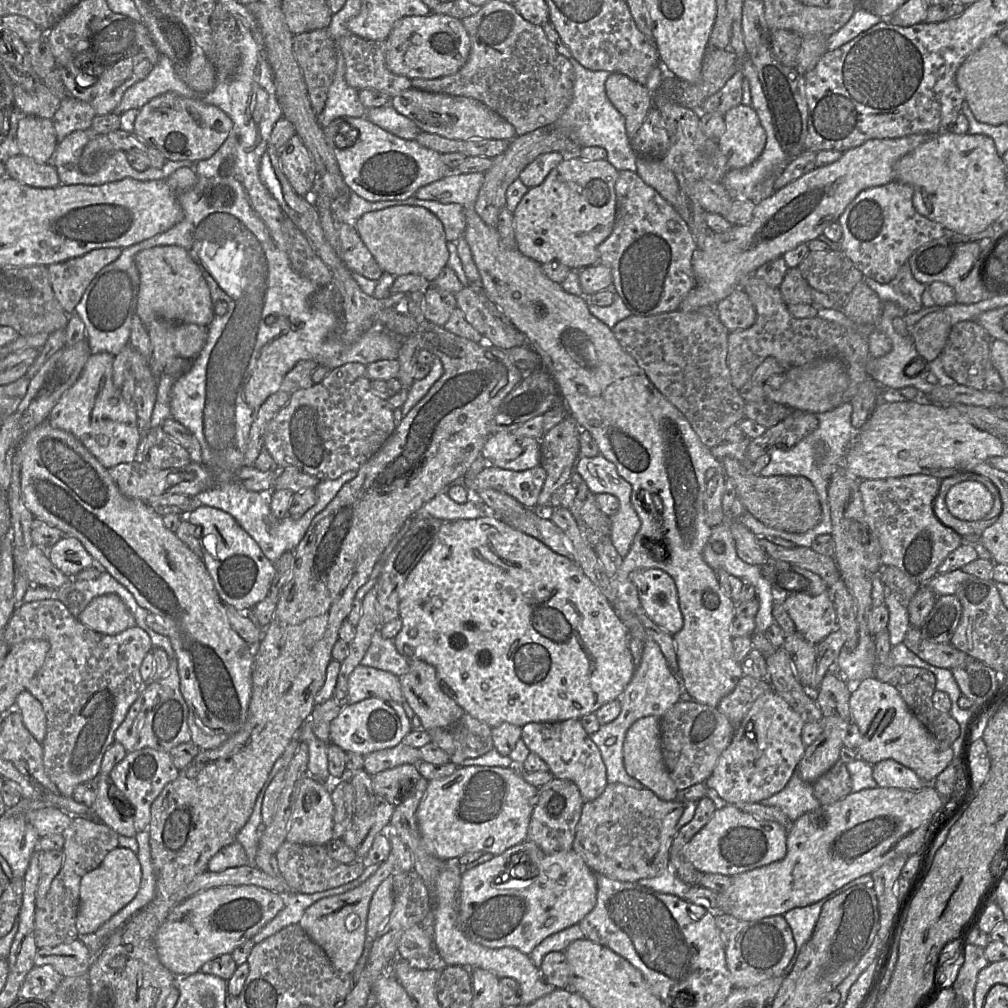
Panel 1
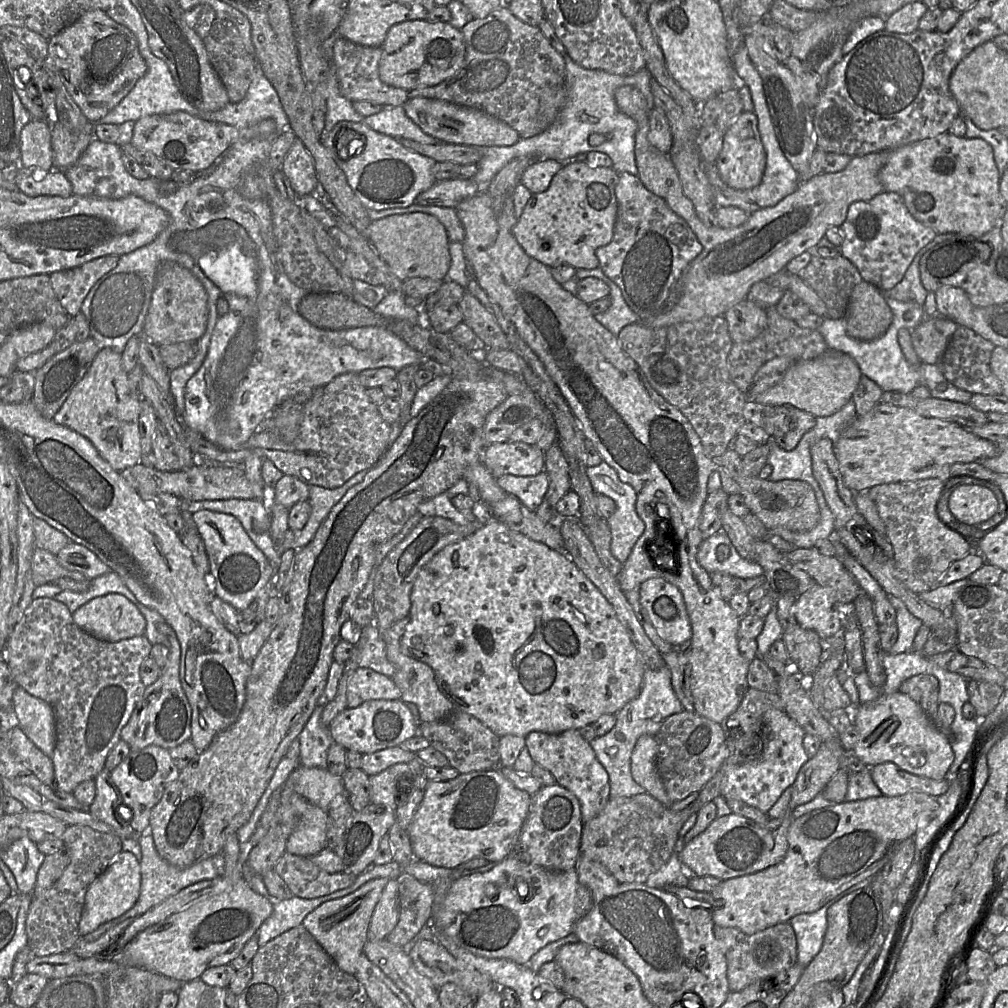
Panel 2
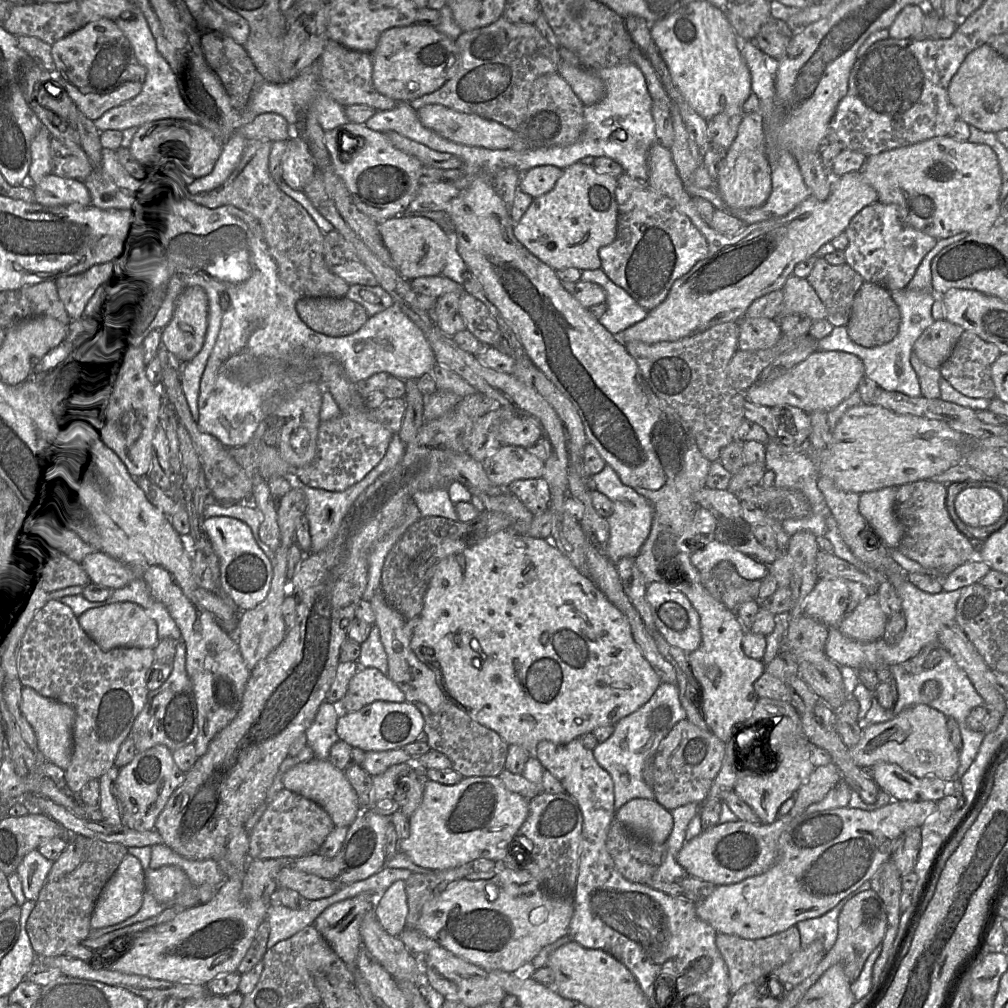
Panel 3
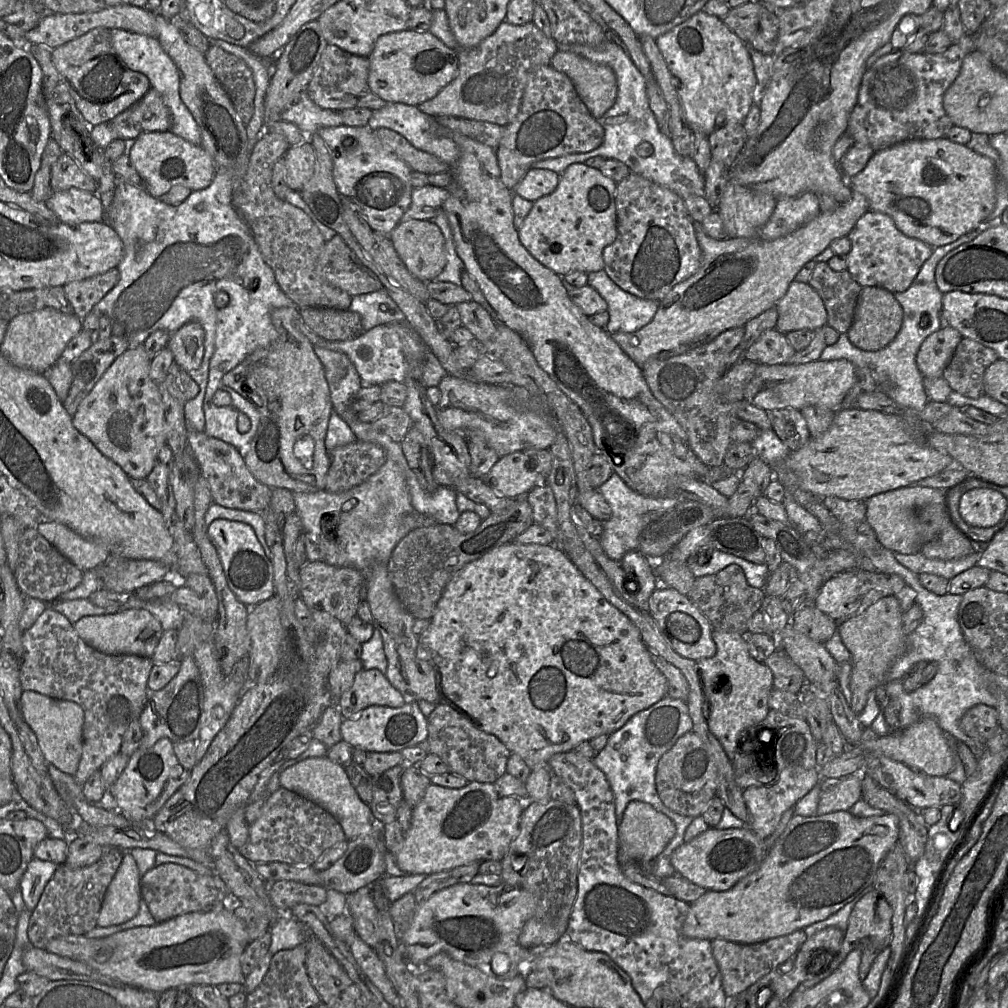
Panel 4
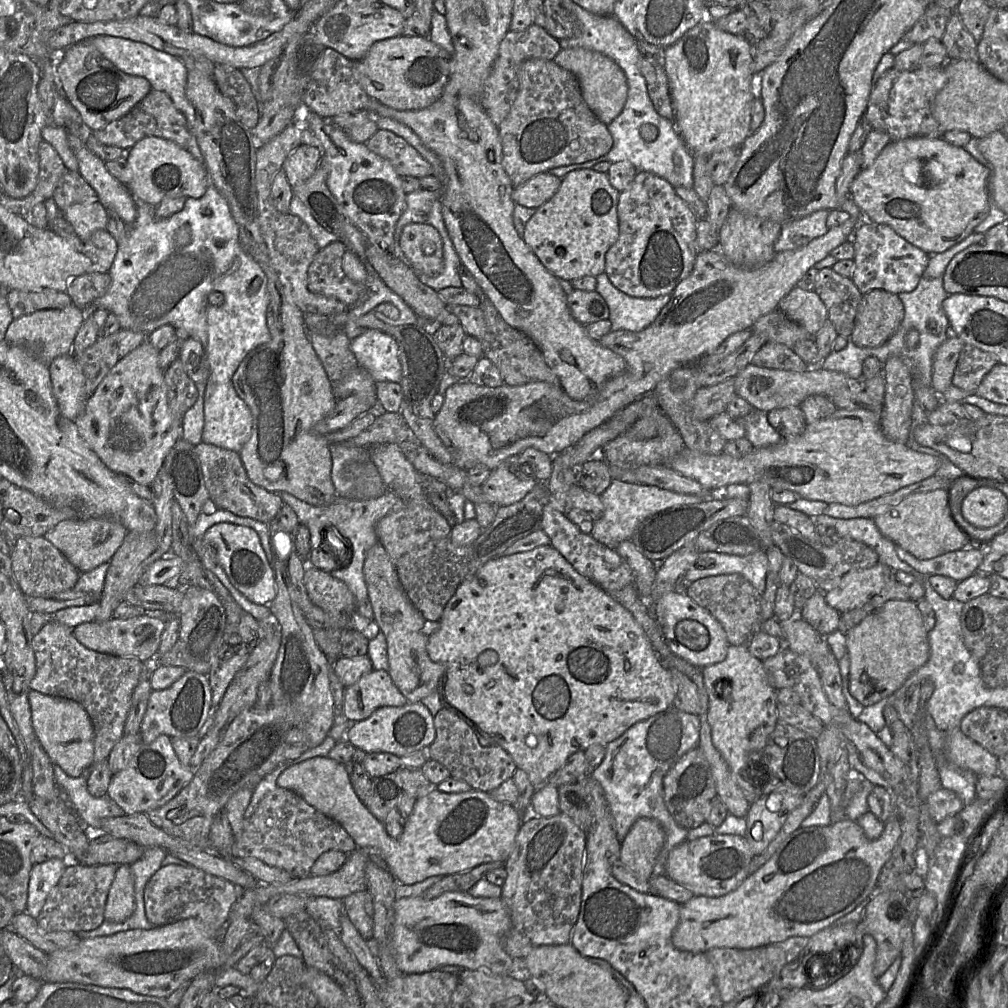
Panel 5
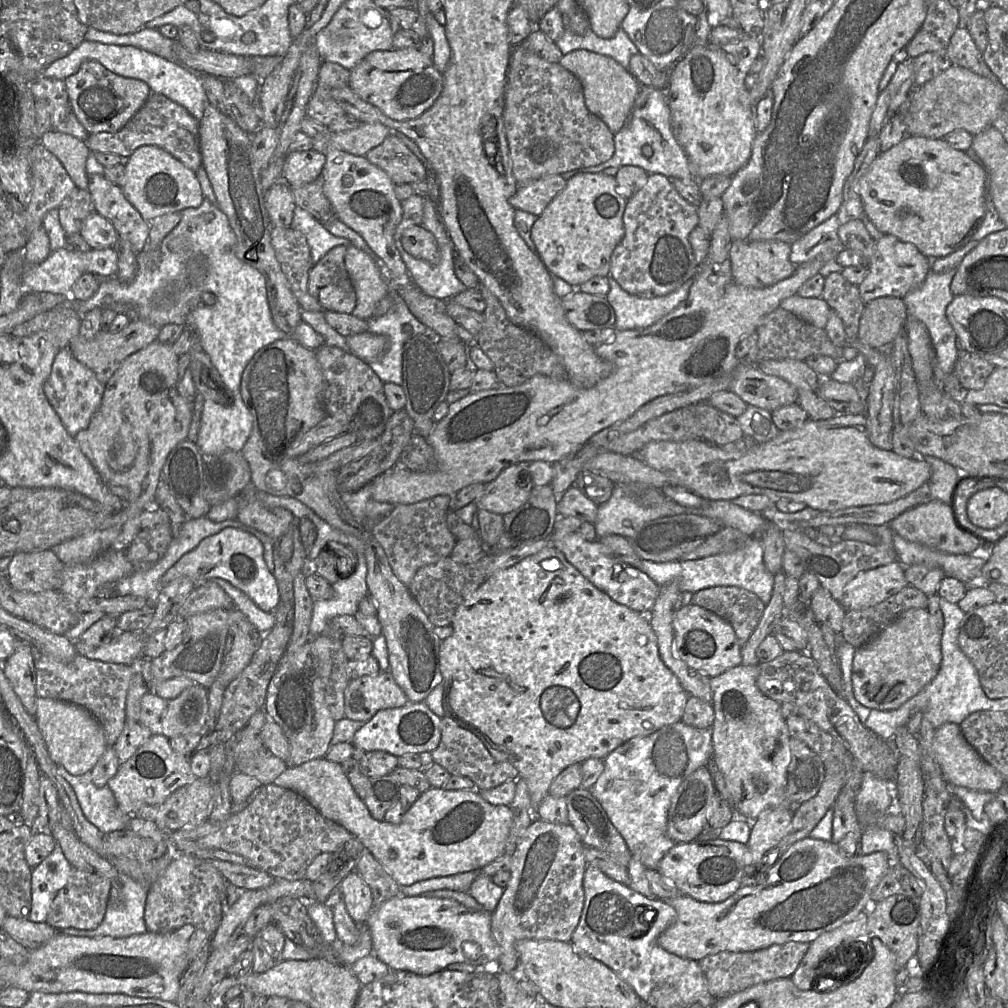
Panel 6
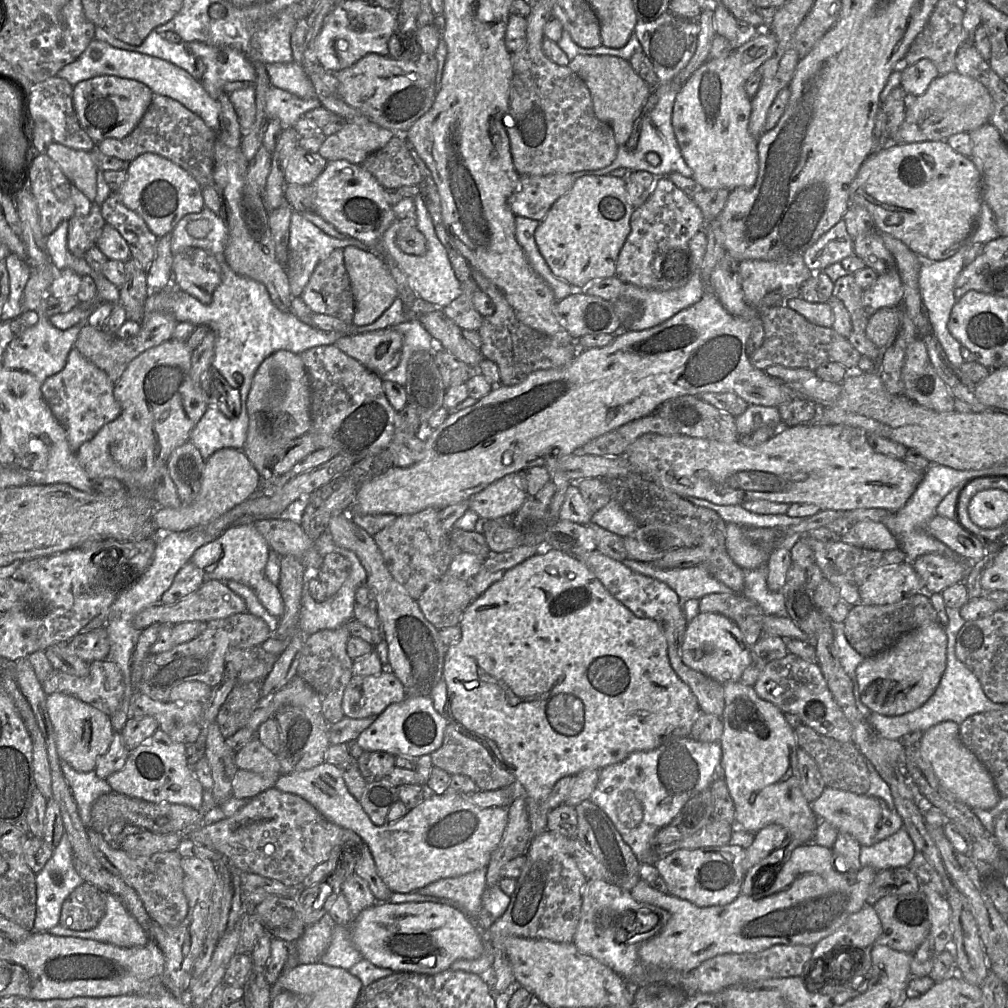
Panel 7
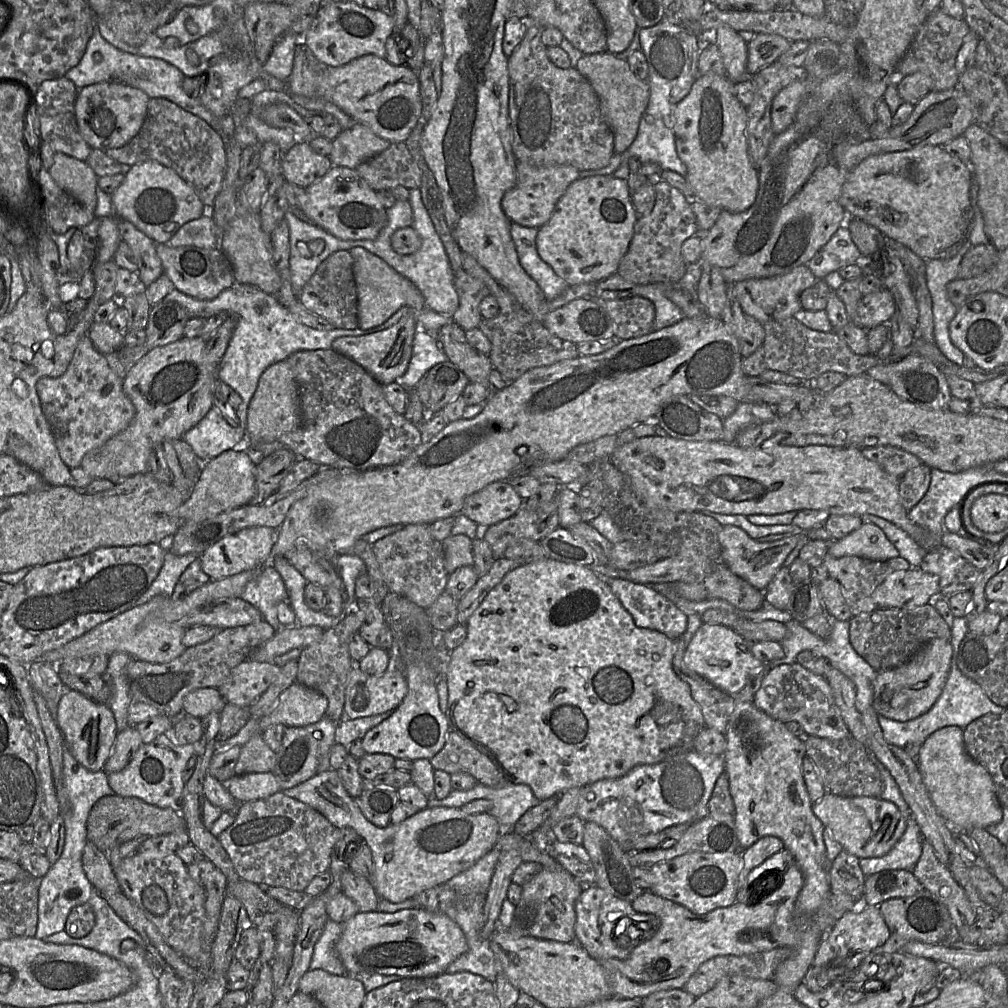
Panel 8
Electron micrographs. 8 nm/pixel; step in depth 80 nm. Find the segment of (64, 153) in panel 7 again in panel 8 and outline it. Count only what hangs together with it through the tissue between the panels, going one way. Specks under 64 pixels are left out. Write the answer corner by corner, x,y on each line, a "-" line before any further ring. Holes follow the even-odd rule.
55,152
54,163
49,172
59,187
95,215
98,177
86,161

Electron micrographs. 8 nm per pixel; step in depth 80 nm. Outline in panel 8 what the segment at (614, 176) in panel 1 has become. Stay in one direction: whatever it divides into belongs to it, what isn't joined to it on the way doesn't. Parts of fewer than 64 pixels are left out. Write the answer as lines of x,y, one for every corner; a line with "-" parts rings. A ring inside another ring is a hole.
613,175
578,178
558,200
548,222
538,229
536,249
569,286
597,283
616,273
638,217
626,180

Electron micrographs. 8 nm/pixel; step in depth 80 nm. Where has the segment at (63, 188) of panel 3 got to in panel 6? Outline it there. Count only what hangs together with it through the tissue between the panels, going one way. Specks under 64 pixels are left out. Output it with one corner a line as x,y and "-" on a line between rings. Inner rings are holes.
96,211
86,217
80,235
93,249
115,248
119,240
112,223

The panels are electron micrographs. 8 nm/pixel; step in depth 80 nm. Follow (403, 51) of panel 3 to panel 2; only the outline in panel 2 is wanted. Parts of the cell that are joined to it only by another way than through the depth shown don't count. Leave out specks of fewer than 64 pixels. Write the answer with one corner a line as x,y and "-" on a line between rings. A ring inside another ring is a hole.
408,20
390,27
381,45
379,77
387,85
413,90
435,86
457,74
465,58
465,42
461,30
449,22

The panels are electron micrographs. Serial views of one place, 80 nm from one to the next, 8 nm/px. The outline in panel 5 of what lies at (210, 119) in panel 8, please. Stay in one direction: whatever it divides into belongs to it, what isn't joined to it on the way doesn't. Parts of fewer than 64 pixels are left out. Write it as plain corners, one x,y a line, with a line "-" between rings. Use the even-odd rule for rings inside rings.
99,35
90,39
97,50
121,71
135,76
146,78
152,89
165,92
172,100
175,107
183,113
187,120
187,127
190,132
188,151
195,155
195,158
202,161
202,154
196,139
196,112
192,103
186,97
187,68
183,61
171,54
157,50
152,46
112,35

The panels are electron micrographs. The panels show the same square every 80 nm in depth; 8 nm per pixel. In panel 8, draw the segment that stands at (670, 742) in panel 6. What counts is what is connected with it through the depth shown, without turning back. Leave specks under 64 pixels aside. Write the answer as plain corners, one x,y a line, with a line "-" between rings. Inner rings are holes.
695,750
676,754
652,765
640,765
616,779
602,779
584,786
576,808
583,822
595,822
620,845
650,833
660,832
677,824
691,824
708,815
708,802
719,776
725,771
723,755
702,755

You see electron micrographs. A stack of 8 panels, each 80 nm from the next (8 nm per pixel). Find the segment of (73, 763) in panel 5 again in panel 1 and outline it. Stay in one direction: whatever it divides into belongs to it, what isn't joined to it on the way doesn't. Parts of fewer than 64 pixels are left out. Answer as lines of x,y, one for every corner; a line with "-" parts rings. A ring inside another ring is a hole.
23,690
18,695
13,710
21,713
25,727
39,743
42,743
47,731
42,704
28,690

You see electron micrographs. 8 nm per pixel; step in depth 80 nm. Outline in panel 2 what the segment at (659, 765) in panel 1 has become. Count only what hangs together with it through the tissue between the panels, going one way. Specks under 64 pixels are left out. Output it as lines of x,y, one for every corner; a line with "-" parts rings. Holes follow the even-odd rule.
642,735
638,738
631,754
630,770
633,779
666,808
673,803
665,790
657,769
657,739

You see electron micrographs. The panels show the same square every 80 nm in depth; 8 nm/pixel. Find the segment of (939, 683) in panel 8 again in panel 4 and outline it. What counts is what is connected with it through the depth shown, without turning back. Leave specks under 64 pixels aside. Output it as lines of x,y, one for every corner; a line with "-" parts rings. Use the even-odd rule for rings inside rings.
888,596
879,599
859,615
848,617
838,623
841,639
851,653
852,699
849,706
856,715
866,706
868,693
878,686
885,685
887,671
905,650
907,635
902,629
903,613
896,596

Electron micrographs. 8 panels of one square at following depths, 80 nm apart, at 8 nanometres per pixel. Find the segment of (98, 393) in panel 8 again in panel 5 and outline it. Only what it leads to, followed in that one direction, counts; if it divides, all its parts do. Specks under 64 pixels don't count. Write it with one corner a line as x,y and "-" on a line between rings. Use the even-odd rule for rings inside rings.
65,354
49,364
53,394
60,413
75,421
84,411
92,394
86,389
86,379
74,356

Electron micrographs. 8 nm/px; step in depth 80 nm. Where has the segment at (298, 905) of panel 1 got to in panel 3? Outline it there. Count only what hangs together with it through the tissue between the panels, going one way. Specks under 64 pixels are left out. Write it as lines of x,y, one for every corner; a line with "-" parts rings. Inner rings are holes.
327,897
310,901
303,909
290,909
282,904
270,905
265,918
265,921
269,924
267,949
282,940
290,938
300,930
312,926
317,918
313,906
316,905
316,902
323,900
327,900

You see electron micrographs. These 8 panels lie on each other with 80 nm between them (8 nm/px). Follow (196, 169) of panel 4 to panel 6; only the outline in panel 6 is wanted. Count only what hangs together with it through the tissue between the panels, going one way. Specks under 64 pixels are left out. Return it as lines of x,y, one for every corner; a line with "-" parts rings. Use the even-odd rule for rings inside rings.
154,145
141,146
125,159
125,178
121,188
127,200
147,222
186,208
197,208
204,200
196,172

